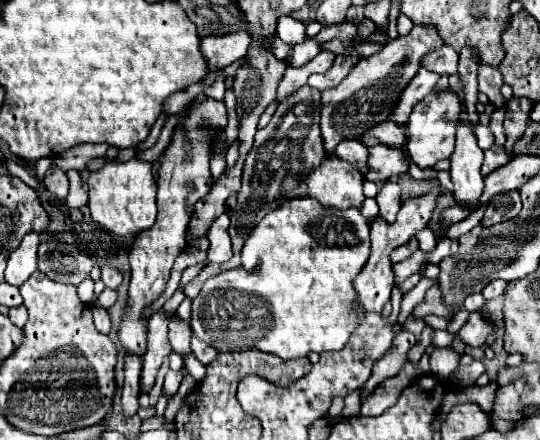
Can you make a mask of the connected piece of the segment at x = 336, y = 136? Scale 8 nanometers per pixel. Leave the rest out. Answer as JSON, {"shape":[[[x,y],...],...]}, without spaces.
{"shape":[[[417,27],[407,35],[399,35],[397,39],[389,39],[385,47],[367,57],[359,59],[357,67],[333,89],[321,93],[321,137],[323,147],[329,155],[333,155],[335,147],[343,139],[359,139],[371,127],[391,119],[395,105],[399,103],[401,91],[409,85],[409,81],[417,75],[421,67],[421,59],[433,49],[443,47],[443,39],[437,35],[433,27]]]}

